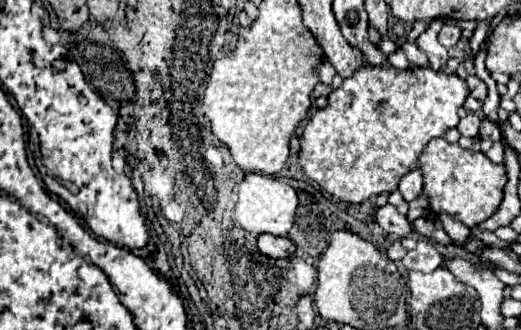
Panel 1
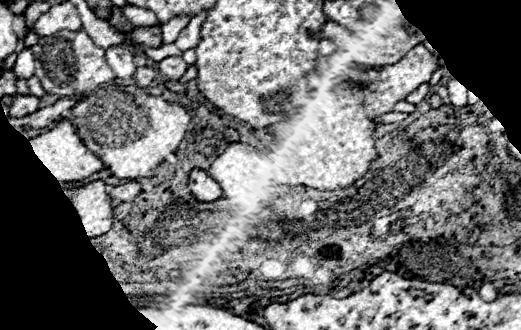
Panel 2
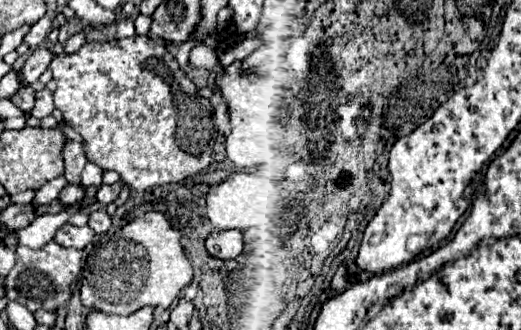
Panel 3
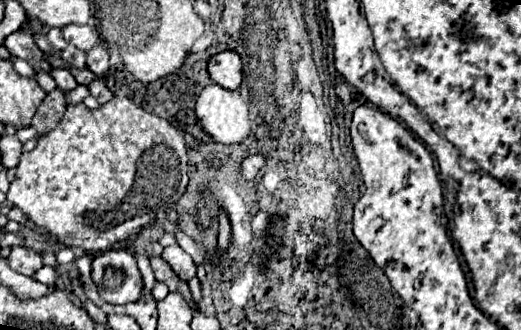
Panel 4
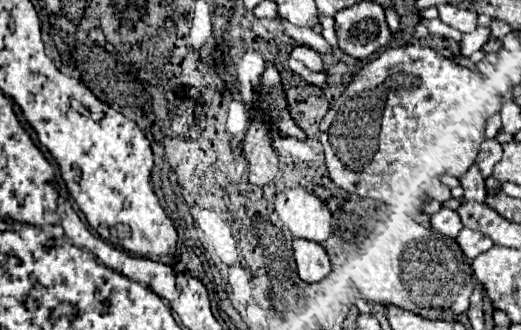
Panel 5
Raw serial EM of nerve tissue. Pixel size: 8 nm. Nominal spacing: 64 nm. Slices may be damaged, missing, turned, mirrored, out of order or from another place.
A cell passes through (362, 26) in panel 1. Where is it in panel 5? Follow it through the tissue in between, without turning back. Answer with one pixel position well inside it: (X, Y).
(362, 31)

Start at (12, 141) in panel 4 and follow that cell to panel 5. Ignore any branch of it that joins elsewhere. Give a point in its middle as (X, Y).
(512, 117)

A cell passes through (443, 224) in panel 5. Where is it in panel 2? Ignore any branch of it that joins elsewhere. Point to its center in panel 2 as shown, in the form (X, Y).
(144, 75)

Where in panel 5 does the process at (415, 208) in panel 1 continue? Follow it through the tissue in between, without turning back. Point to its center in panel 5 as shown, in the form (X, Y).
(490, 154)

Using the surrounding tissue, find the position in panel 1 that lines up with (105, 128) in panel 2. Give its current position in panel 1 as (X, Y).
(369, 305)

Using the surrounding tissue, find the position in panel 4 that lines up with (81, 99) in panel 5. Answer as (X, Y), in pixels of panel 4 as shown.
(409, 285)

